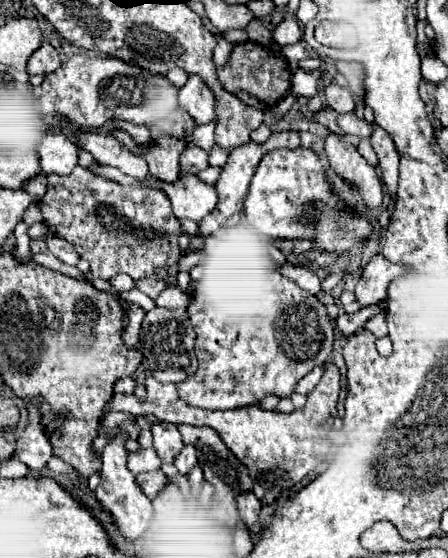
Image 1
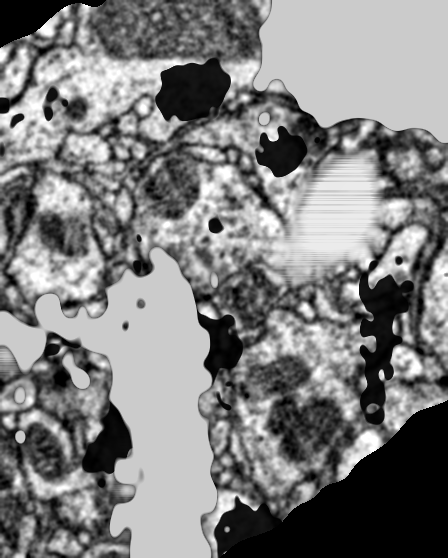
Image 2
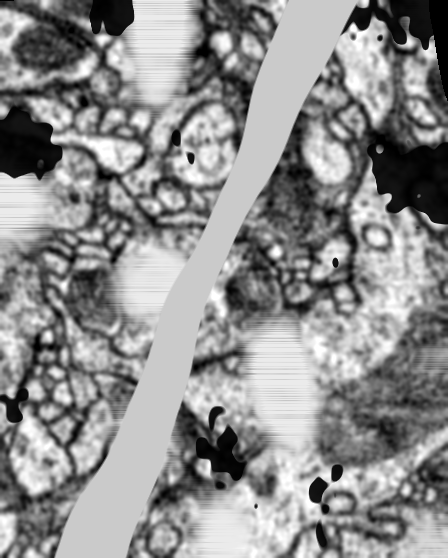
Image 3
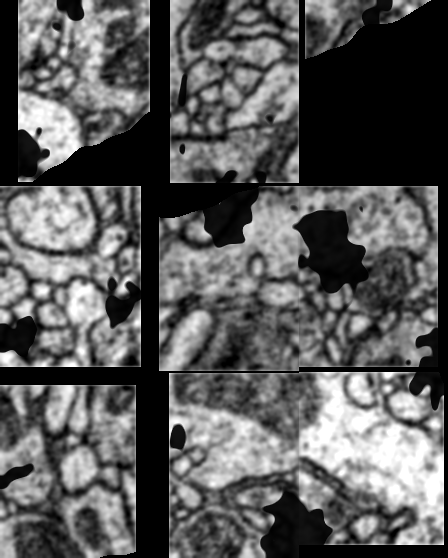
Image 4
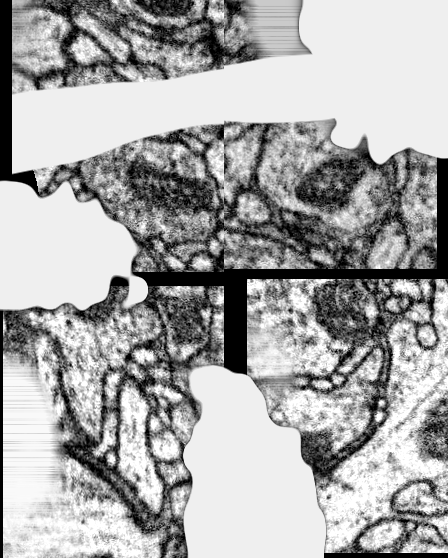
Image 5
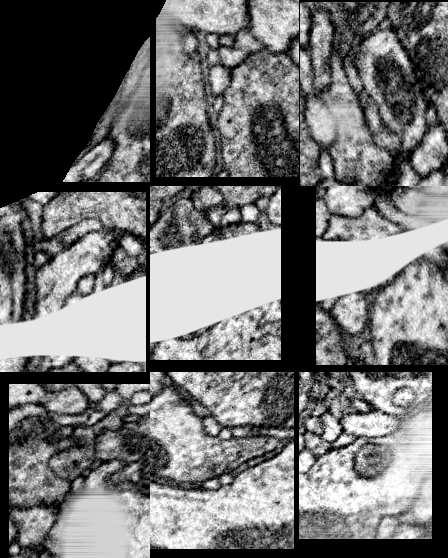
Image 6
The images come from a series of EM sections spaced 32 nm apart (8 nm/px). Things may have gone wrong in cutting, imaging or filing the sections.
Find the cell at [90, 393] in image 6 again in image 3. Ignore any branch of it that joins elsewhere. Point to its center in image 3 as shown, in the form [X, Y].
[66, 429]

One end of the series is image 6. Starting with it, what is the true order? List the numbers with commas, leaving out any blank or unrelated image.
6, 5, 2, 1, 4, 3

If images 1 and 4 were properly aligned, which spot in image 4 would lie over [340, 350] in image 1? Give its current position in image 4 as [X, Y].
[215, 495]

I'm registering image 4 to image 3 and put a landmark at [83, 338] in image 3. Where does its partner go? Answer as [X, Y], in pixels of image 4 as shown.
[420, 280]

